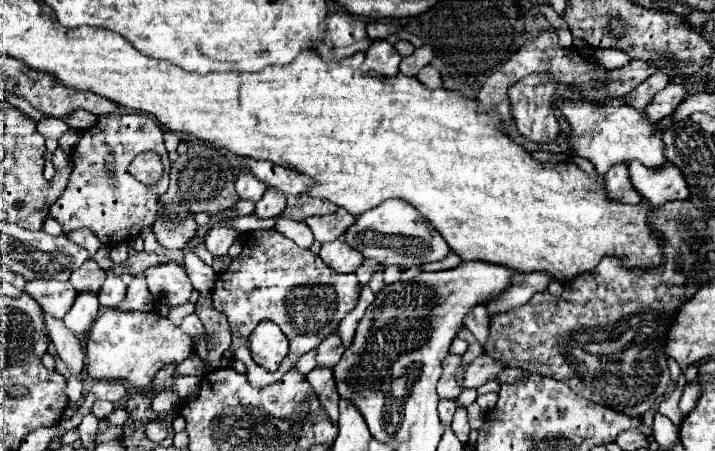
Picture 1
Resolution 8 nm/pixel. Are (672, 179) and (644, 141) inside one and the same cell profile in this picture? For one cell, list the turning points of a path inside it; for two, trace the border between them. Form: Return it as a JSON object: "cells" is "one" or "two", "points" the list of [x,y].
{"cells":"two","points":[[627,163],[638,161],[644,164],[646,168],[651,168],[651,171],[664,170],[670,164]]}

